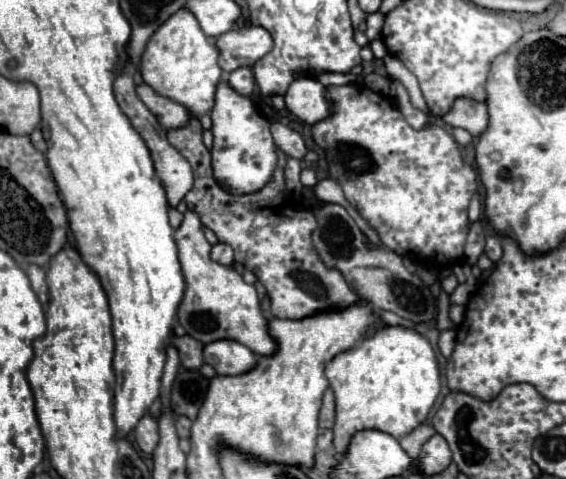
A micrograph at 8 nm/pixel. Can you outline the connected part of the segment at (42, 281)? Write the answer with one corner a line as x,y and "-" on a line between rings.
30,264
28,270
26,270
26,274
28,274
30,282
32,282
32,290
36,292
38,300
42,302
42,306
46,306
48,304
48,286
46,286
46,274
44,274
44,270
38,268
38,266
34,266
34,264

